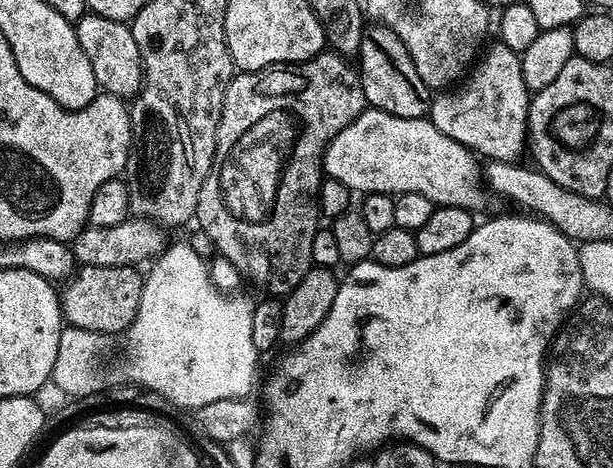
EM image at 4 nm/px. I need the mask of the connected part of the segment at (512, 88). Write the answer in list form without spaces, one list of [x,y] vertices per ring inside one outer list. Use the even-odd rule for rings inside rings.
[[[499,41],[493,43],[492,52],[484,60],[481,58],[471,68],[470,74],[463,82],[451,89],[441,90],[437,94],[440,96],[437,99],[435,96],[431,100],[430,118],[435,127],[442,129],[442,133],[446,133],[446,137],[454,137],[454,141],[458,141],[464,147],[469,147],[477,156],[483,157],[485,155],[485,160],[488,161],[497,159],[498,161],[515,163],[521,158],[520,154],[525,154],[526,151],[530,92],[526,81],[522,79],[519,54],[510,50],[505,43]]]

